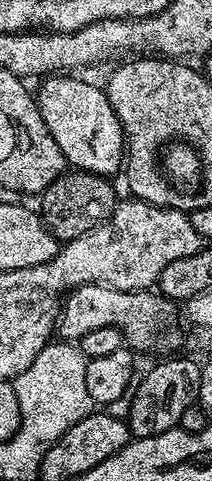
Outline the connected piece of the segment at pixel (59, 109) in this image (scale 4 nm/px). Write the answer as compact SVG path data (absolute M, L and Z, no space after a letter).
M54 73L41 80L42 88L36 91L40 117L52 133L52 141L60 145L67 164L80 171L91 171L94 175L114 177L124 167L126 137L122 126L101 86L93 87L78 77L63 77Z

